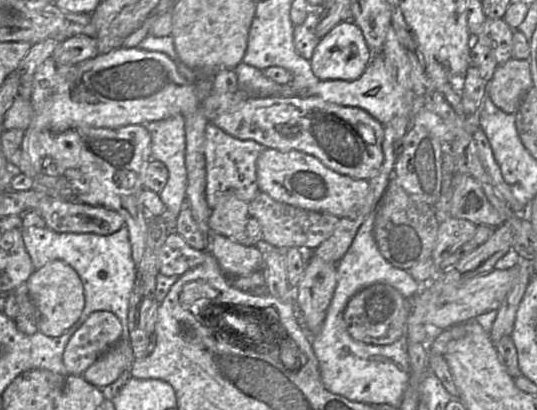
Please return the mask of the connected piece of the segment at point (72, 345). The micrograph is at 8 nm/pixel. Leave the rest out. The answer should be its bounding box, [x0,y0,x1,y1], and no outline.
[63,311,122,376]

